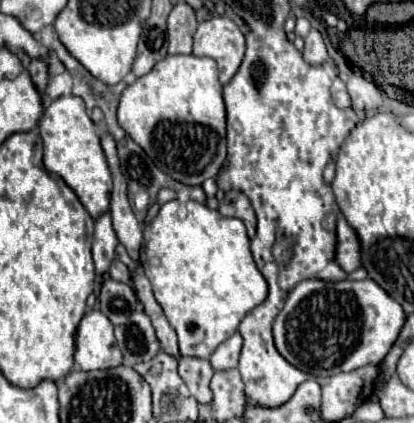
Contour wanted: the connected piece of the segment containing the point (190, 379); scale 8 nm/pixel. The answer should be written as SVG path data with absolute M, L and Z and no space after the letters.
M180 357L178 361L178 371L186 387L190 389L192 397L198 403L210 403L212 401L212 391L210 391L210 379L214 375L214 369L208 359L198 359L198 357Z

